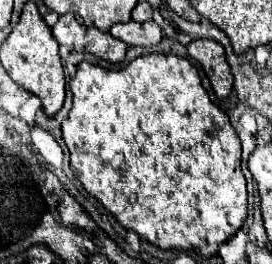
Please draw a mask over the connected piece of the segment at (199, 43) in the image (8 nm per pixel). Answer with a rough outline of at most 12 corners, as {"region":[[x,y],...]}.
{"region":[[192,40],[198,60],[220,100],[232,90],[224,48],[214,40]]}

